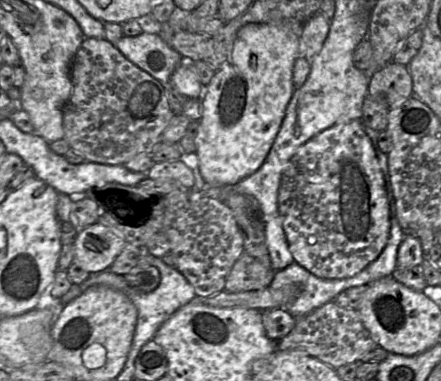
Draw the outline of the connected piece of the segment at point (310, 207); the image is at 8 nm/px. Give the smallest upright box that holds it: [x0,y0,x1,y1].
[278,119,390,279]

